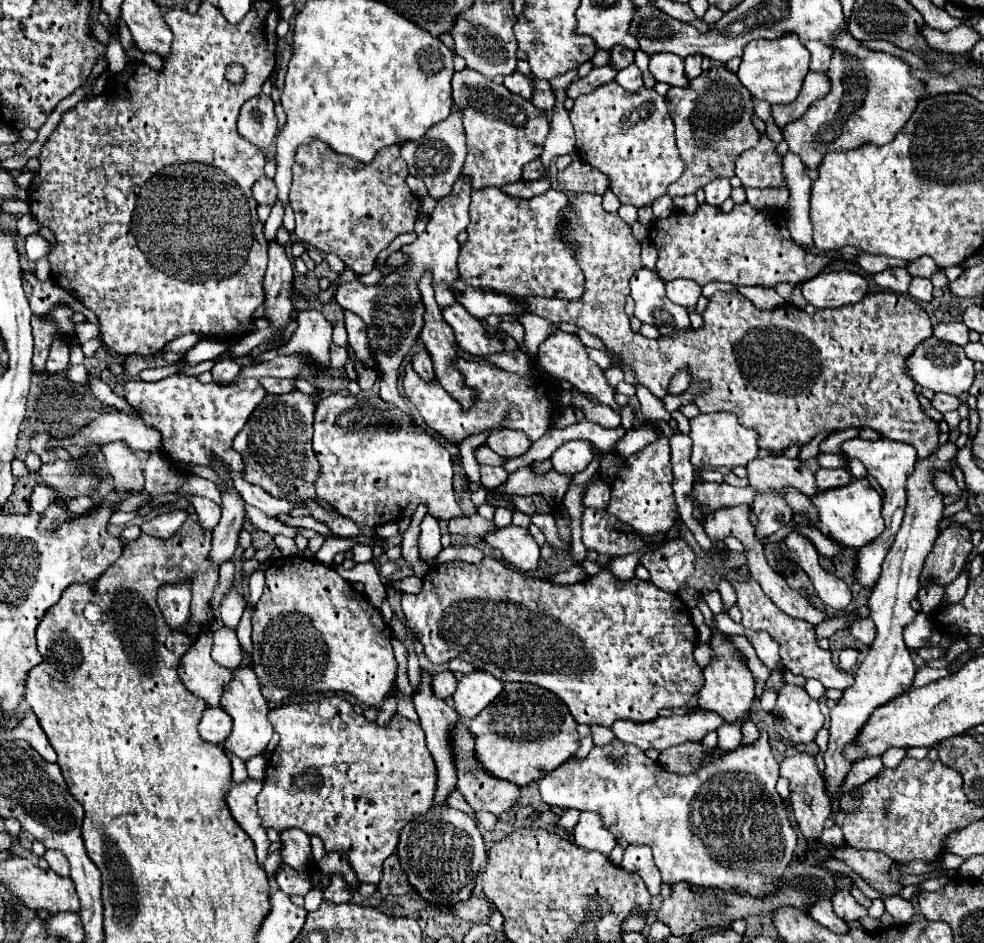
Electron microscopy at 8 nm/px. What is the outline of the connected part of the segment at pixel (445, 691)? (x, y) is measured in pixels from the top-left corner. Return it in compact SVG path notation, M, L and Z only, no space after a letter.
M451 671L431 675L431 689L433 689L433 695L437 695L437 697L441 697L441 699L451 697L455 685L457 685L457 679L455 679L455 675L453 675Z

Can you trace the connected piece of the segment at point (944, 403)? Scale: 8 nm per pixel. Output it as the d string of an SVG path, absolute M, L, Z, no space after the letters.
M937 393L935 399L933 399L931 403L933 403L933 407L939 409L941 413L947 413L947 411L959 409L959 405L961 405L959 397L955 397L955 395L945 395L945 393Z

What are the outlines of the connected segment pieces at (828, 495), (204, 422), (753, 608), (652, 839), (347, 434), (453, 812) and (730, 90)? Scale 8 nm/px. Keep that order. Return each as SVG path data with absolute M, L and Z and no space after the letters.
M855 479L853 483L849 483L847 487L839 487L839 489L827 489L827 491L819 491L815 497L811 497L813 507L817 509L817 521L811 521L807 515L795 515L787 524L783 525L777 533L767 538L765 544L777 542L785 538L793 527L815 527L819 529L825 537L837 541L843 547L851 547L851 549L859 549L865 547L867 543L871 543L873 539L877 539L881 535L883 521L881 521L881 495L871 487L871 483L867 479Z
M169 375L155 383L145 383L145 381L127 381L125 383L125 399L133 407L139 407L145 423L149 423L157 431L161 431L161 437L163 437L161 451L165 457L169 457L175 463L185 463L187 467L191 467L191 465L211 467L213 457L217 457L227 467L227 471L233 479L233 485L241 493L245 503L255 505L269 517L275 517L277 513L291 511L289 501L277 499L277 497L269 495L267 491L263 491L261 487L247 483L243 479L243 471L245 471L243 459L231 447L235 435L243 429L247 417L257 407L257 403L261 403L261 397L265 397L265 395L267 395L267 391L255 379L243 379L239 383L229 383L229 385L219 385L219 383L203 385L197 381L197 377Z
M735 571L725 575L725 579L733 585L735 593L737 593L737 607L743 613L743 627L753 629L753 631L767 631L773 641L779 643L779 657L783 661L783 667L787 671L791 671L793 675L803 675L805 679L817 679L823 683L825 689L847 689L853 685L853 675L841 671L833 659L831 659L831 651L823 651L817 647L815 641L815 629L813 625L809 625L807 621L799 621L799 619L791 619L787 613L783 613L759 587L759 583L749 577L747 581L737 579Z
M760 730L759 741L755 745L729 751L721 757L721 761L709 761L705 769L685 777L665 773L665 769L659 769L659 765L635 745L625 745L613 739L603 747L595 745L585 759L571 757L565 761L539 781L539 789L543 801L551 807L597 811L603 817L605 827L617 839L623 837L631 845L651 847L655 865L665 883L673 885L689 881L701 887L737 889L739 893L765 897L765 893L773 893L773 877L781 877L781 873L785 873L797 845L797 835L787 819L785 805L777 799L777 779L779 763L775 763L771 753L767 732Z
M361 393L357 397L329 395L321 399L315 409L313 449L321 463L321 475L315 485L317 495L359 527L377 527L401 519L401 515L411 517L421 503L425 503L429 513L437 519L463 515L453 495L453 467L447 449L417 427L395 405L385 403L375 393Z
M433 805L425 815L417 817L401 831L397 855L401 857L401 865L405 865L409 883L417 889L417 893L421 893L425 901L431 901L433 905L445 909L449 905L455 905L457 901L471 897L477 873L485 863L487 851L481 831L469 815L451 807L437 809L437 805Z
M711 67L691 81L689 89L671 87L667 93L669 115L675 123L679 155L685 163L685 171L679 181L669 185L669 197L693 195L705 183L717 177L735 175L735 159L757 145L759 133L751 123L753 103L749 91L737 81L737 75L725 67Z

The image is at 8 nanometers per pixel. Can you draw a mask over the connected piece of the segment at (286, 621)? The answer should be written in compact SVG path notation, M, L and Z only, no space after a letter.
M301 555L273 559L265 571L265 591L253 611L253 669L263 685L267 701L281 701L293 695L311 695L319 691L347 691L367 705L379 705L389 697L397 661L391 647L391 629L383 623L377 607L355 591L333 567Z

